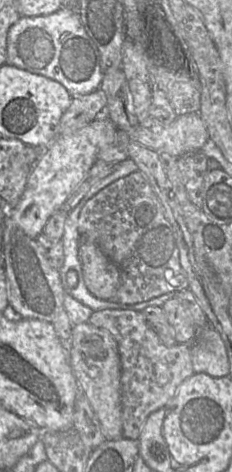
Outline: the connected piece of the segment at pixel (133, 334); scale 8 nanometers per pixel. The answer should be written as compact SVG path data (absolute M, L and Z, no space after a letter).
M104 309L93 311L89 323L111 333L118 344L121 360L121 404L122 427L125 438L139 440L142 428L148 416L165 406L174 396L178 386L188 377L197 373L193 369L190 344L176 343L164 345L156 332L148 324L142 311L128 309Z

